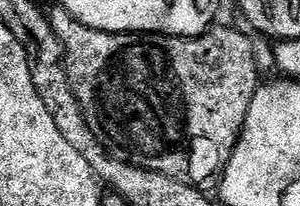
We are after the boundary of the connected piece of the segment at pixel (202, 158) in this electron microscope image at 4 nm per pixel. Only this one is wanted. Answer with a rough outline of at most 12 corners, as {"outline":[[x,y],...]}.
{"outline":[[234,27],[85,32],[64,66],[103,147],[206,185],[260,86]]}

